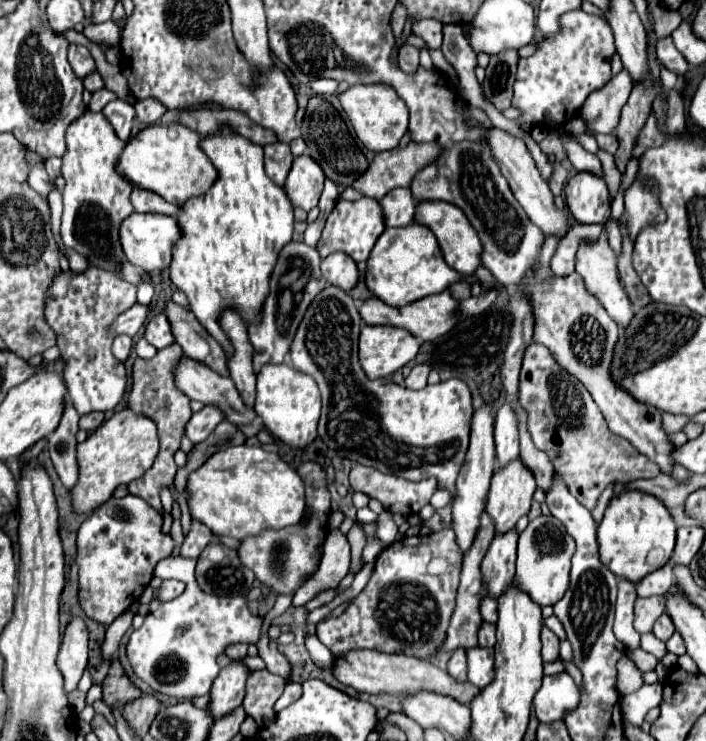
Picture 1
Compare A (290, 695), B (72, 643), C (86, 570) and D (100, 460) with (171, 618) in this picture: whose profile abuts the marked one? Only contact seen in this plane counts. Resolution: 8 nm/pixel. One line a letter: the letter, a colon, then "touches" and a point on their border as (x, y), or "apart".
A: apart
B: apart
C: touches (158, 563)
D: apart

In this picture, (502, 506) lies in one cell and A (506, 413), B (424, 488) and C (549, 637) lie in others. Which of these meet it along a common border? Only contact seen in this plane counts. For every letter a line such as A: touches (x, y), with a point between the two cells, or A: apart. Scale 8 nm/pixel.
A: touches (507, 462)
B: apart
C: apart

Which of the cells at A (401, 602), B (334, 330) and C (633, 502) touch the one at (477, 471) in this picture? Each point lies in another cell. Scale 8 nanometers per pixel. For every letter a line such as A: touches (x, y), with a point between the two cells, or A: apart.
A: touches (456, 539)
B: touches (465, 456)
C: apart

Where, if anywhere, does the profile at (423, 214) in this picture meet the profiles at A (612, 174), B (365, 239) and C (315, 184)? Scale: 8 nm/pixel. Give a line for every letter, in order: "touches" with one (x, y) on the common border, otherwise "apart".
A: apart
B: apart
C: apart

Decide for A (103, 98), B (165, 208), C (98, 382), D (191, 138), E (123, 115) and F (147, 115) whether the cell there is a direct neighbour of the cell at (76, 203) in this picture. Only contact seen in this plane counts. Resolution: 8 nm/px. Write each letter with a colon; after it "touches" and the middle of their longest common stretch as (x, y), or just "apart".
A: touches (93, 110)
B: touches (130, 198)
C: touches (104, 269)
D: touches (118, 171)
E: touches (112, 127)
F: apart

